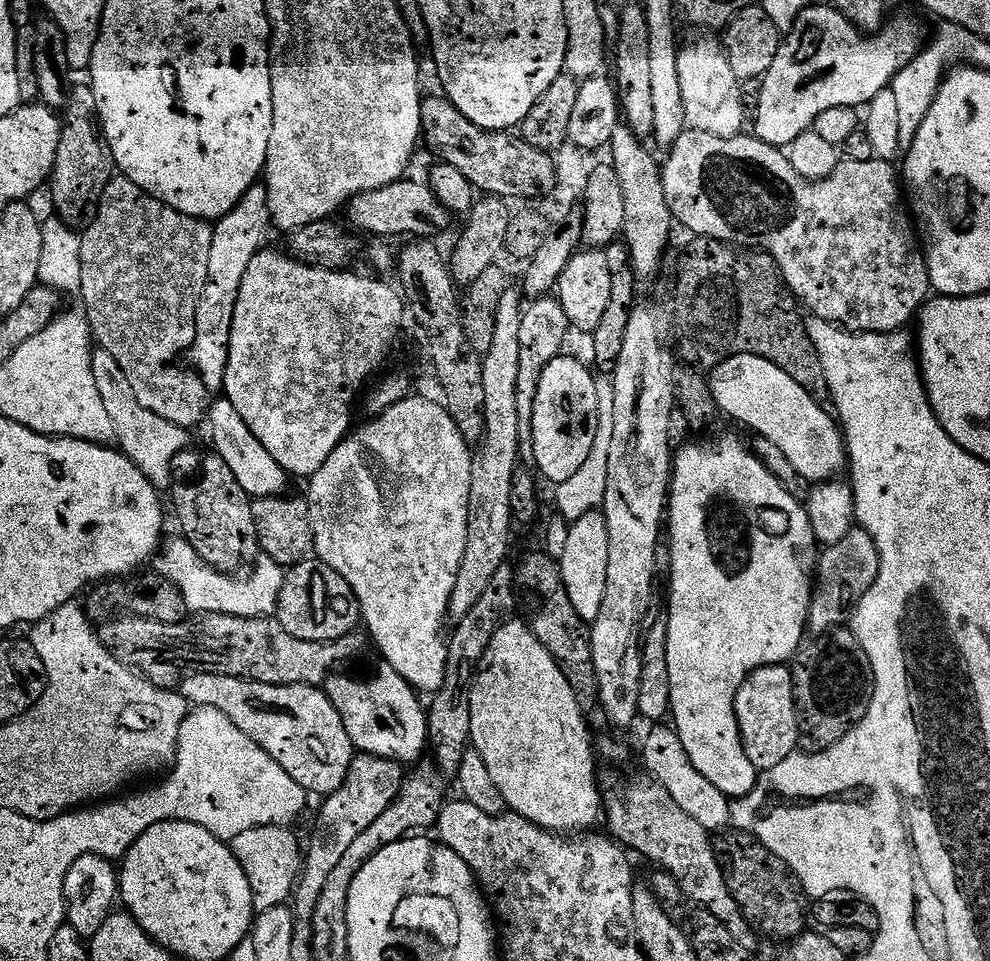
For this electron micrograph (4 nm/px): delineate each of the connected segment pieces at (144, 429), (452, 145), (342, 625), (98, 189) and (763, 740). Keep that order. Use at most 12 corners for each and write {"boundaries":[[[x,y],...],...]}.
{"boundaries":[[[93,351],[98,394],[115,443],[158,490],[189,429],[158,418],[134,395],[114,354]],[[443,95],[420,131],[477,193],[540,202],[556,188],[549,153],[488,132]],[[318,558],[285,573],[276,619],[294,638],[357,631],[349,583]],[[77,83],[50,177],[55,215],[84,230],[113,177],[98,98]],[[791,667],[751,672],[736,695],[760,772],[802,740]]]}

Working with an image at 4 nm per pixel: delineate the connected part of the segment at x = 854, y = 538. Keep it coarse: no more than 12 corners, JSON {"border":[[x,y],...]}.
{"border":[[862,527],[818,556],[807,631],[845,627],[879,569]]}

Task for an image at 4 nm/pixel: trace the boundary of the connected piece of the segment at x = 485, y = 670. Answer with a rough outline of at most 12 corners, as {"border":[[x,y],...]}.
{"border":[[505,620],[470,689],[507,807],[557,834],[602,816],[566,674]]}

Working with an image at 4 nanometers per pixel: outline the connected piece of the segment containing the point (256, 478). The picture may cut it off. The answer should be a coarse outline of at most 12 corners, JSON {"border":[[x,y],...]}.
{"border":[[226,398],[211,405],[215,455],[253,498],[290,477]]}

